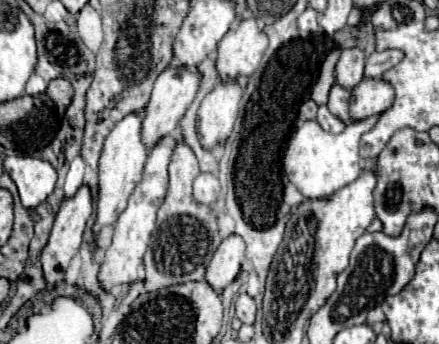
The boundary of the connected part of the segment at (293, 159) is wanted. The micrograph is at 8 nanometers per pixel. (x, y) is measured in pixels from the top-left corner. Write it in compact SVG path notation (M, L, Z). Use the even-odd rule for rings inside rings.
M370 115L368 119L352 123L340 135L324 131L318 121L304 121L290 139L284 155L284 173L290 183L294 183L298 191L308 199L324 199L344 185L352 183L362 173L358 155L360 137L376 125L378 117L380 115Z

